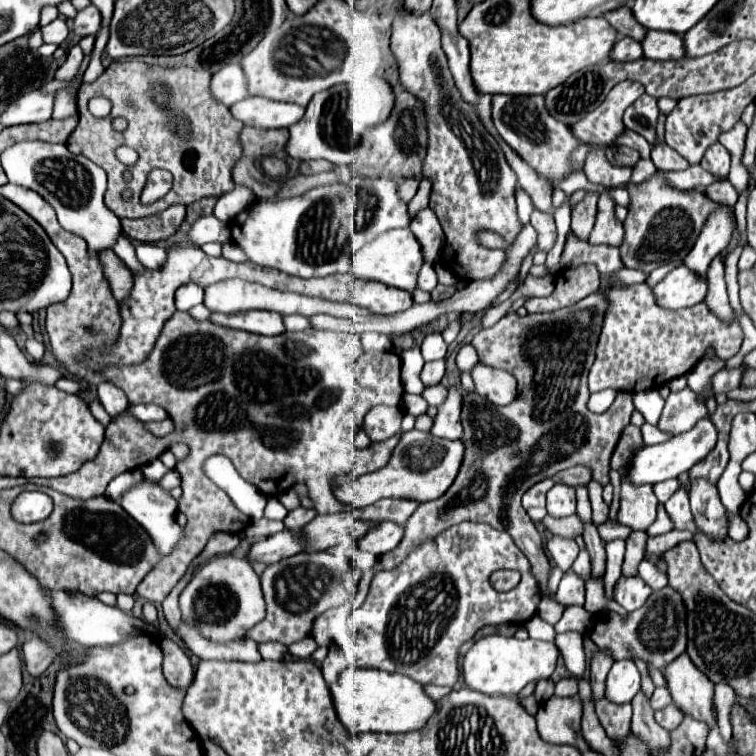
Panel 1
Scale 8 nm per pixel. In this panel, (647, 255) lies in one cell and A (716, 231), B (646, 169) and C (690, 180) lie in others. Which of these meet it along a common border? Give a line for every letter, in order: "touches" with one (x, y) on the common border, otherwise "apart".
A: touches (701, 230)
B: touches (643, 180)
C: touches (675, 186)

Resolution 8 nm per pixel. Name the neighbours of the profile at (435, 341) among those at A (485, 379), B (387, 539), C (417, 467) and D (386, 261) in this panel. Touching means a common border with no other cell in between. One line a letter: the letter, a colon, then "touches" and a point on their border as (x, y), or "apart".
A: apart
B: apart
C: apart
D: apart

